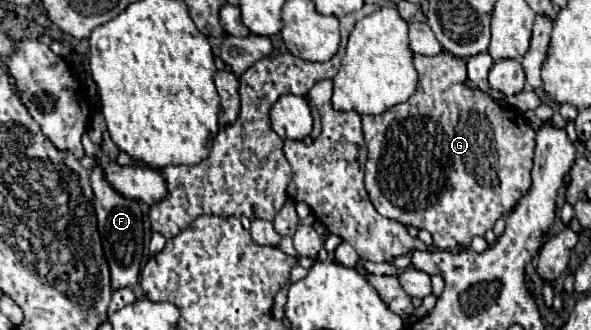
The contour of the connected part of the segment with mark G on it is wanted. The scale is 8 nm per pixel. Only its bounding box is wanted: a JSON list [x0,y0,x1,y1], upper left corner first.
[362,53,534,251]

